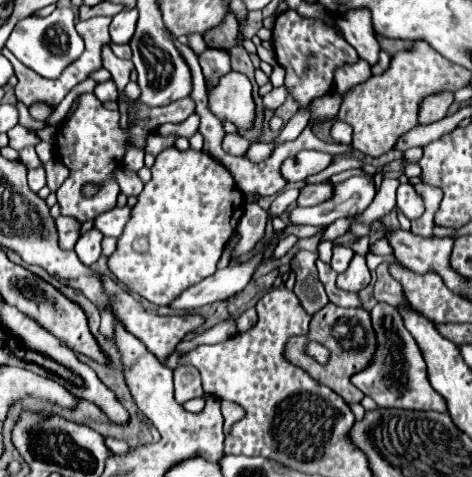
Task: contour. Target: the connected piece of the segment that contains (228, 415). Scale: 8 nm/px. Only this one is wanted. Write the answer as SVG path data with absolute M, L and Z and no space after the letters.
M222 402L222 415L224 418L224 432L228 434L230 428L244 416L244 410L234 402Z

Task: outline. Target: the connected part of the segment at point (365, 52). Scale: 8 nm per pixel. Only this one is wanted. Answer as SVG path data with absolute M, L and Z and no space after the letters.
M348 12L348 16L336 18L336 24L340 26L346 42L352 44L352 48L356 48L358 56L366 60L370 66L374 66L378 62L380 46L372 32L368 12Z

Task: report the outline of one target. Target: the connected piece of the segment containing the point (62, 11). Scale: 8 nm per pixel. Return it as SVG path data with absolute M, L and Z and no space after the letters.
M56 8L46 18L30 16L20 20L8 38L6 48L10 48L10 52L20 62L24 62L24 66L36 70L44 78L54 80L64 72L68 64L80 58L80 54L84 52L84 40L74 28L74 12L70 8Z

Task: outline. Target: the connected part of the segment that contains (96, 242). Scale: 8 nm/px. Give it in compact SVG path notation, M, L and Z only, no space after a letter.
M96 228L88 230L84 236L78 238L76 254L82 264L92 266L100 258L100 242L102 242L102 236L100 236L100 232L96 232Z

